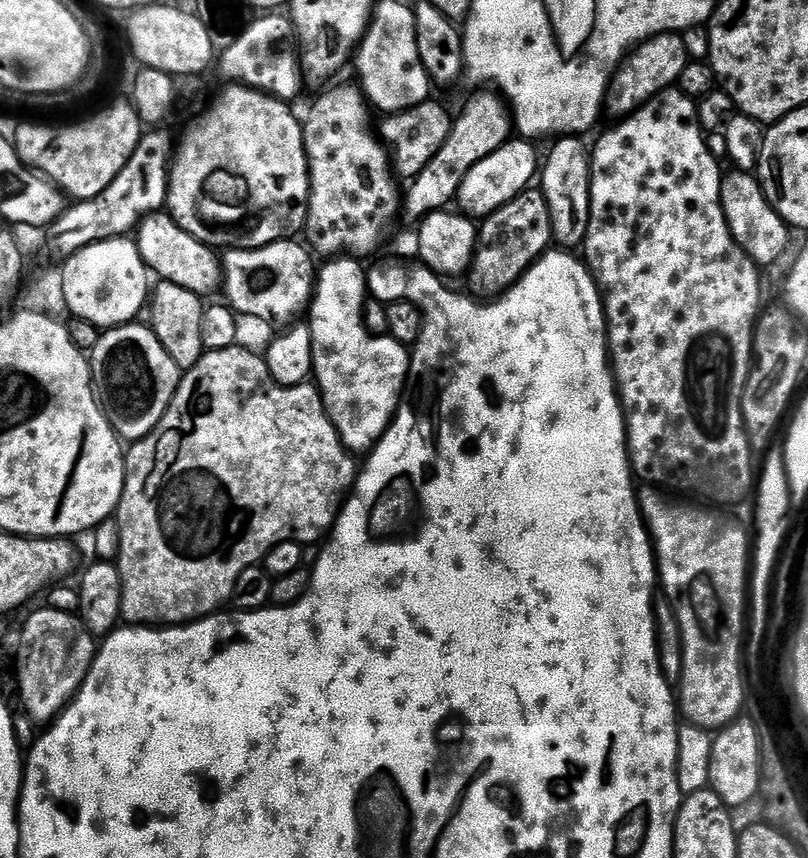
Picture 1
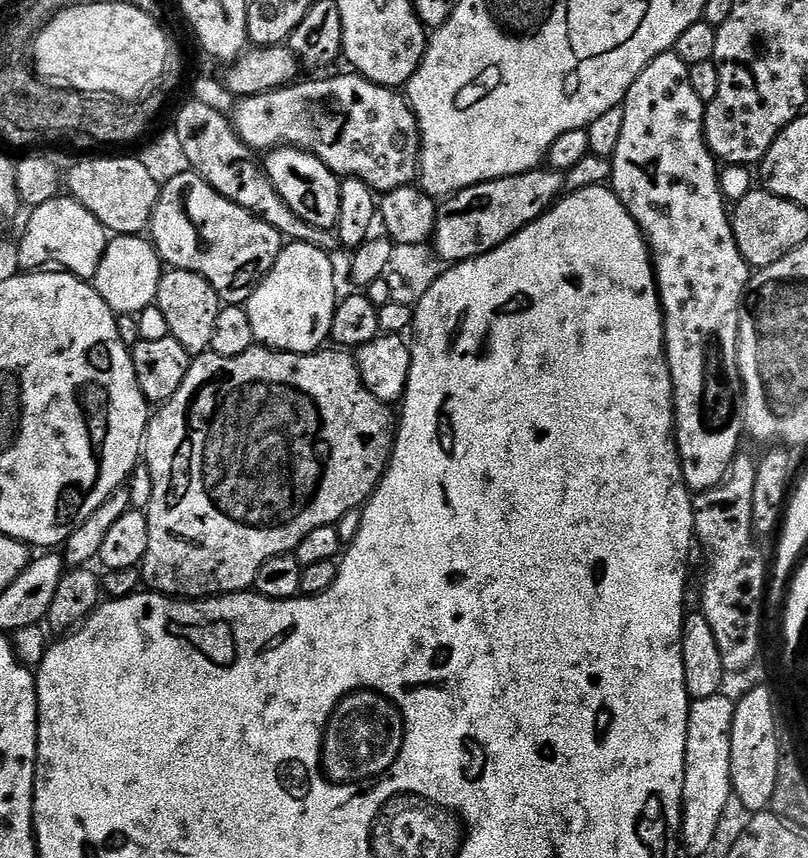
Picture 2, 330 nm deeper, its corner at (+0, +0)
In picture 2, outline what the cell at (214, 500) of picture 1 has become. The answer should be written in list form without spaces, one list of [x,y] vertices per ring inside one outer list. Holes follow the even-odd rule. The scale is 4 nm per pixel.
[[[253,346],[246,350],[246,354],[238,354],[234,358],[222,358],[209,350],[189,363],[186,378],[182,386],[178,386],[178,394],[159,405],[157,412],[160,413],[157,416],[155,413],[149,419],[148,429],[144,432],[142,460],[152,475],[153,496],[146,509],[148,545],[142,561],[142,580],[151,591],[189,600],[247,592],[255,585],[262,562],[275,556],[295,553],[296,547],[302,538],[306,538],[306,534],[310,534],[310,530],[318,530],[318,526],[339,525],[339,520],[347,512],[355,513],[368,503],[369,496],[376,491],[392,458],[394,412],[389,405],[383,404],[366,390],[355,359],[347,351],[328,351],[277,352],[275,348]]]

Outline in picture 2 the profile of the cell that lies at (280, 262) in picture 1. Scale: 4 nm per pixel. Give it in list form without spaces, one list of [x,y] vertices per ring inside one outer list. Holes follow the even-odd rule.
[[[191,170],[179,173],[162,184],[156,208],[153,210],[150,223],[150,239],[156,245],[156,253],[161,261],[172,268],[181,268],[198,274],[214,286],[225,305],[247,305],[265,274],[274,266],[282,247],[282,237],[274,226],[262,222],[252,212],[242,206],[222,198],[218,190],[211,188],[197,172]]]

